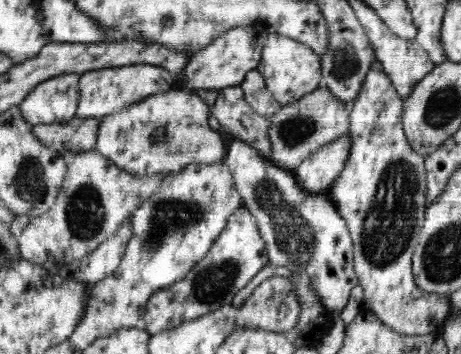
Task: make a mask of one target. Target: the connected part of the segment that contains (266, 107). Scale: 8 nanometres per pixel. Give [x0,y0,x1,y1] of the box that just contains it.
[240,69,282,119]

